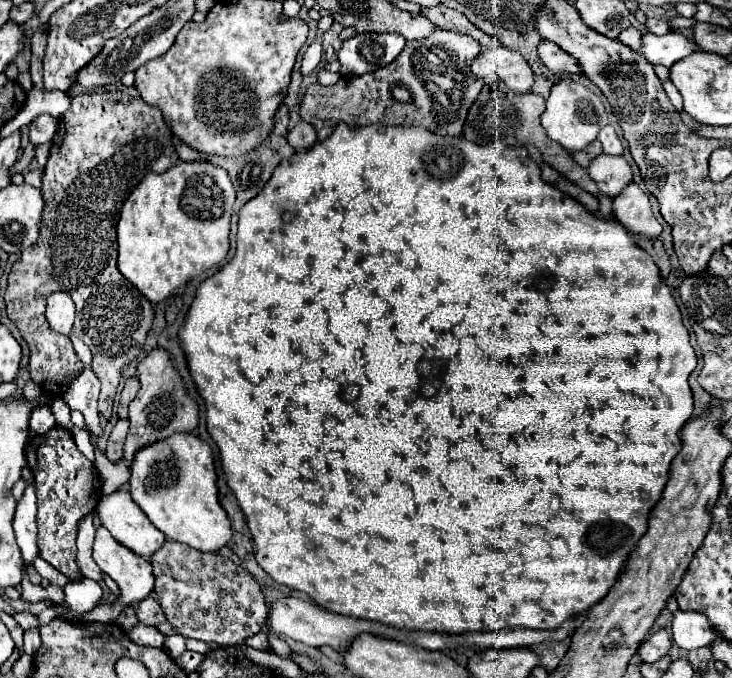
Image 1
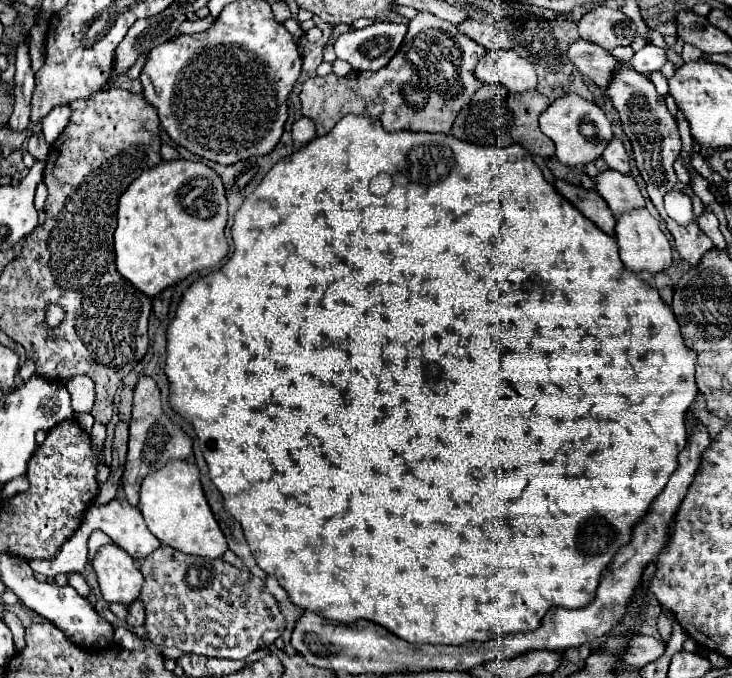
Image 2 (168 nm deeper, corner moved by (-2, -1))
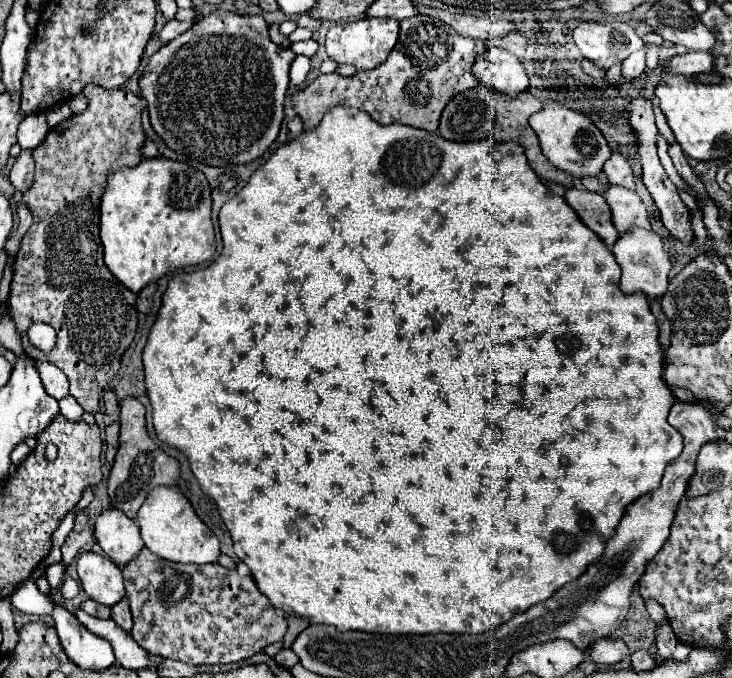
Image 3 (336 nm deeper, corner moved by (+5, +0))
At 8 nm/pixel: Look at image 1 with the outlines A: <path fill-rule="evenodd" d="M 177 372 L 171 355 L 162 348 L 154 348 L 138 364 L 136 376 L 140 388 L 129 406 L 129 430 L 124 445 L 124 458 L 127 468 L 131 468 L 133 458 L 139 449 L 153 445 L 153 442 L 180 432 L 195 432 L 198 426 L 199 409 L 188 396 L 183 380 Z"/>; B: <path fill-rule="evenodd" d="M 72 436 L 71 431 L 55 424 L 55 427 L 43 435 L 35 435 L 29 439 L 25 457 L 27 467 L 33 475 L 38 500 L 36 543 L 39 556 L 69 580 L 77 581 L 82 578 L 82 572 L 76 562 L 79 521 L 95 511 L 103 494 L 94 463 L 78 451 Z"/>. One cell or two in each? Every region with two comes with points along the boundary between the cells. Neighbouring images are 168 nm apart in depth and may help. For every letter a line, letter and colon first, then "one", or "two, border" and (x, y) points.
A: one
B: one

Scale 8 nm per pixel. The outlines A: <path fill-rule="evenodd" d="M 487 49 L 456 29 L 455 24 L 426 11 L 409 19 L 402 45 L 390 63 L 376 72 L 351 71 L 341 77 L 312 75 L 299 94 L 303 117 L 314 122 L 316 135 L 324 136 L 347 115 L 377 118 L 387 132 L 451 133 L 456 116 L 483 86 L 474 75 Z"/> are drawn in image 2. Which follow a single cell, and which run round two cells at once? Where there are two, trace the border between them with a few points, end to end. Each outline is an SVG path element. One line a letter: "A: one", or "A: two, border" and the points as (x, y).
A: one

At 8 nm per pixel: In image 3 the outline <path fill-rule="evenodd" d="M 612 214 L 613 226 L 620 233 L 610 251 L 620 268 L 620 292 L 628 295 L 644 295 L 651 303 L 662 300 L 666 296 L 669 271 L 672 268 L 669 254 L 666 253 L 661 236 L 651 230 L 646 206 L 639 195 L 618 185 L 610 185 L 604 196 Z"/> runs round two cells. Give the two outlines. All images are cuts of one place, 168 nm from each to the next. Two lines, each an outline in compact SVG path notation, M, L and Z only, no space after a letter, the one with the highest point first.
M610 185L604 196L612 214L613 226L620 236L626 235L630 229L642 228L651 231L651 223L646 206L639 195L618 185Z
M634 228L624 236L620 236L610 249L620 268L620 292L628 295L644 295L651 303L662 300L666 296L669 271L672 268L669 254L666 253L661 236L653 230Z

